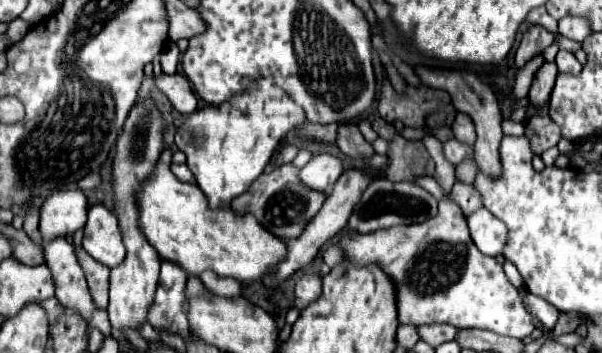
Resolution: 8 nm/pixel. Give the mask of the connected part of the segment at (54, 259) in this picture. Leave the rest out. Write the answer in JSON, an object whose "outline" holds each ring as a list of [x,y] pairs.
{"outline":[[[55,239],[51,243],[45,245],[45,261],[47,261],[47,267],[51,269],[53,273],[53,281],[55,281],[55,297],[59,299],[59,303],[67,309],[73,309],[77,311],[79,315],[83,315],[83,319],[89,319],[89,323],[93,327],[97,327],[103,335],[111,336],[109,331],[109,319],[107,319],[107,311],[105,309],[99,309],[93,299],[91,299],[91,293],[89,293],[89,287],[87,287],[87,281],[85,281],[85,273],[75,257],[75,251],[73,251],[73,245],[65,239]]]}

